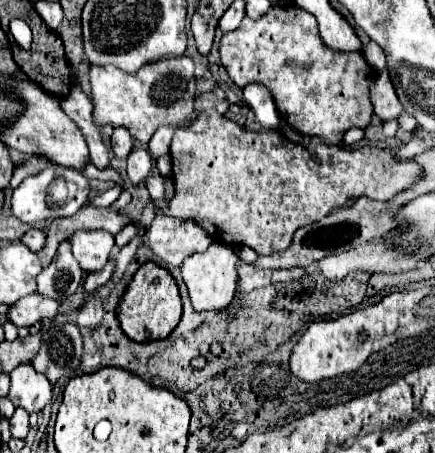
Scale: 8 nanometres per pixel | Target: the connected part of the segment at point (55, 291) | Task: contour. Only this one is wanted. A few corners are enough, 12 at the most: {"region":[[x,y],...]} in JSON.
{"region":[[68,240],[42,270],[38,294],[58,302],[76,292],[82,268]]}

